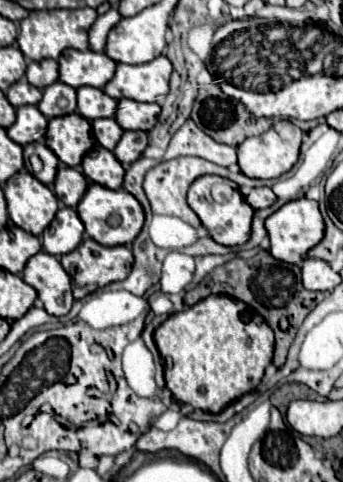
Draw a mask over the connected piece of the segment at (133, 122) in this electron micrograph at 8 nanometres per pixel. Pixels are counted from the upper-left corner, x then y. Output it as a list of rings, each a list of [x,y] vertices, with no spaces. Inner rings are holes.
[[[122,98],[116,110],[116,122],[124,130],[142,130],[150,132],[158,122],[160,106],[158,104],[142,104],[136,100]]]

